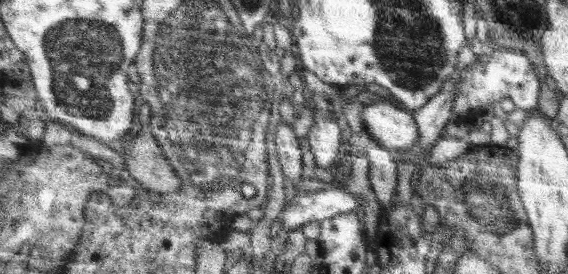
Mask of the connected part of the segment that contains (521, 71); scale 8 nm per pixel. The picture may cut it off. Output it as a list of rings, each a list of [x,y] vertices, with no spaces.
[[[503,47],[494,50],[487,59],[485,66],[479,66],[479,62],[467,65],[460,85],[456,88],[452,112],[456,120],[467,124],[482,114],[481,107],[501,102],[507,97],[516,108],[531,110],[538,106],[538,94],[540,82],[535,67],[529,62],[526,54],[513,47]]]

